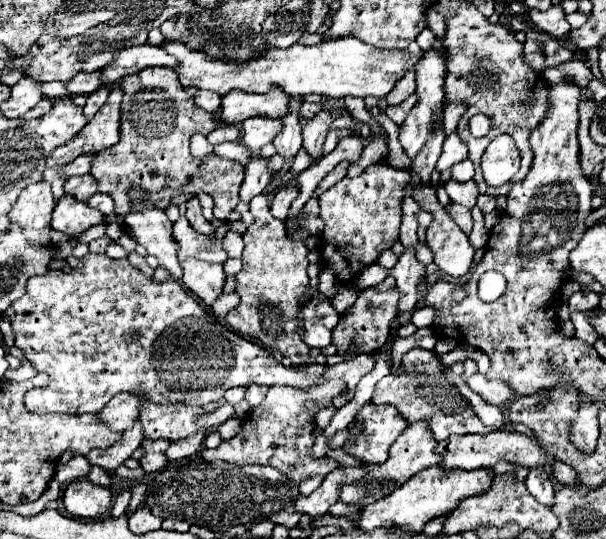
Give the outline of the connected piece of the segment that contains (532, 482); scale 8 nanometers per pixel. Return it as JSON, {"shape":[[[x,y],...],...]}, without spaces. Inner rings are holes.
{"shape":[[[549,466],[529,470],[525,486],[535,496],[535,500],[539,500],[541,504],[551,508],[551,504],[555,502],[555,488],[553,488],[553,484],[549,480]]]}

